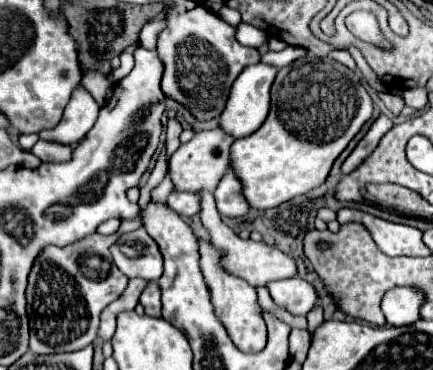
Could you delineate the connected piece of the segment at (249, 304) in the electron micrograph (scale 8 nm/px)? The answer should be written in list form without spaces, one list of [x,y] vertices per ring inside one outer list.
[[[199,239],[199,255],[201,255],[201,271],[203,271],[203,277],[205,277],[207,285],[209,285],[211,301],[215,305],[215,313],[221,317],[221,321],[227,327],[227,333],[231,335],[233,343],[245,353],[261,351],[265,347],[265,341],[267,341],[267,329],[265,329],[265,321],[261,317],[255,287],[249,285],[247,281],[227,273],[227,269],[221,265],[221,257],[225,253],[215,249],[211,245],[211,241]]]

